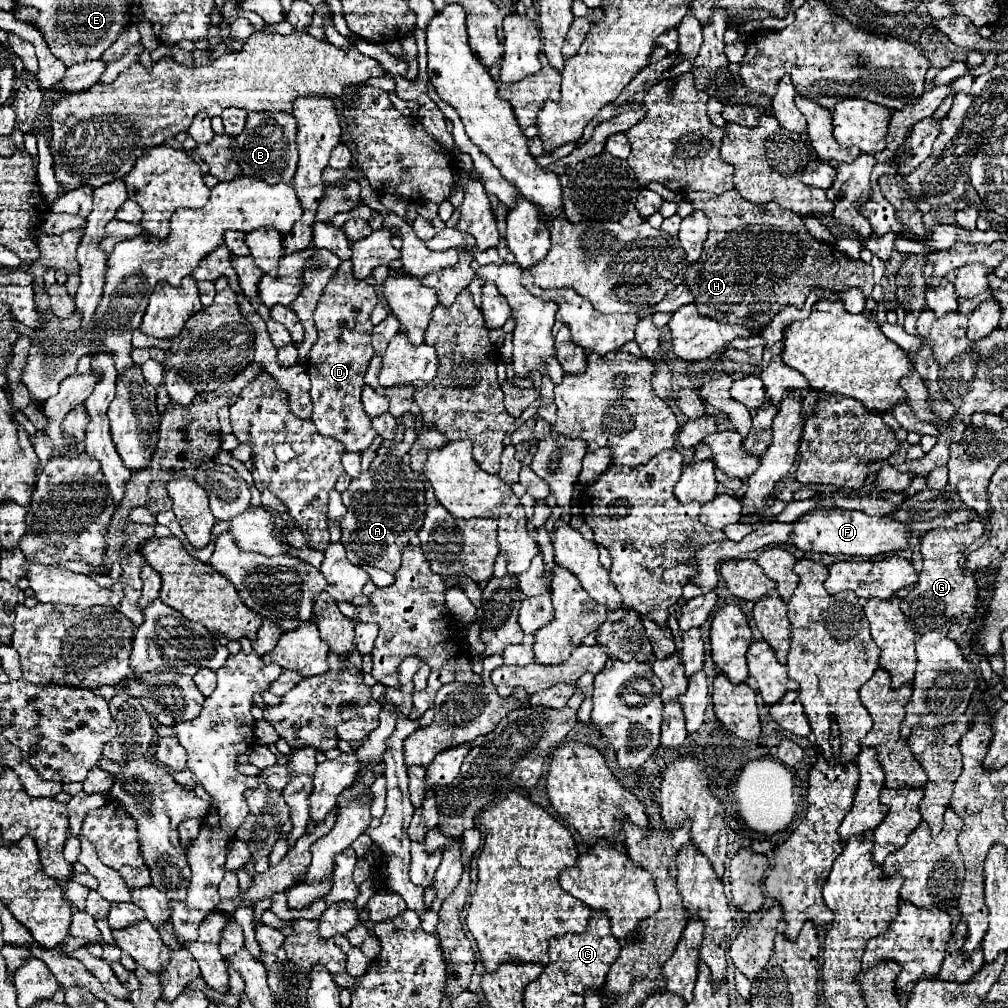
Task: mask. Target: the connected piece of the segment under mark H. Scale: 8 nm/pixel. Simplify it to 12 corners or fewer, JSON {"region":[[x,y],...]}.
{"region":[[737,190],[683,280],[701,314],[763,328],[813,288],[871,296],[873,268]]}

